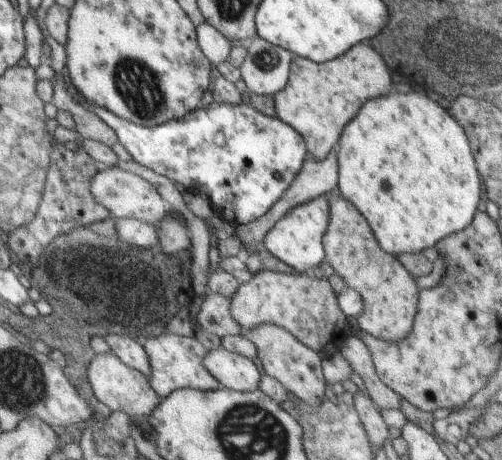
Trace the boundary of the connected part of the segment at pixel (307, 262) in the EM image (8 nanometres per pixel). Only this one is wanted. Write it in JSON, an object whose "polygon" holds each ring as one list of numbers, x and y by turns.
{"polygon":[[326,196,310,199,307,203,290,209,283,219,279,219,273,229,265,235,265,247,287,265,291,265,295,271,301,274,312,273,317,270,319,263,325,261,325,250,322,237,327,231,330,218,329,201]]}

